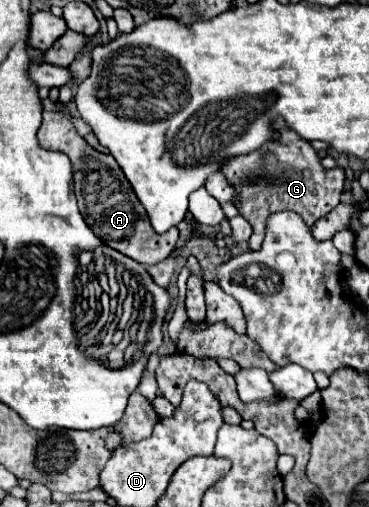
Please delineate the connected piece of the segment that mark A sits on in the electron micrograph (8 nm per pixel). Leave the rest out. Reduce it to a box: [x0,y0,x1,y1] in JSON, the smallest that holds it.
[36,110,178,266]

